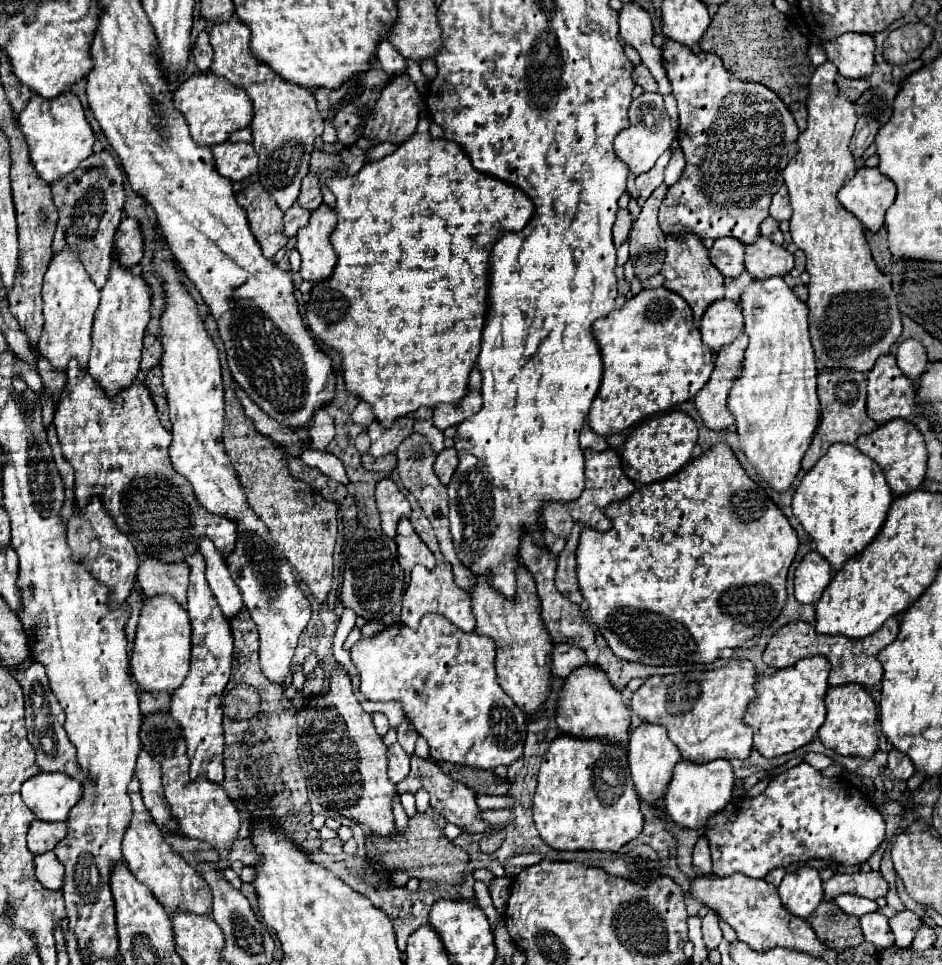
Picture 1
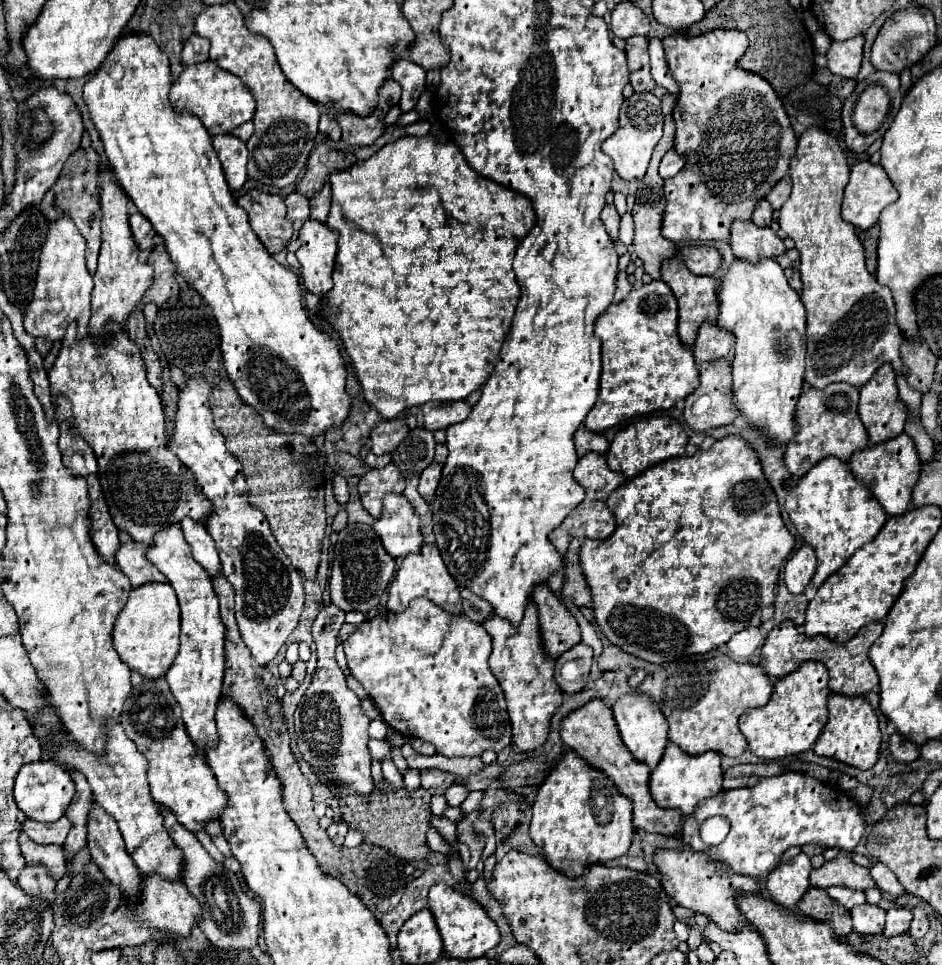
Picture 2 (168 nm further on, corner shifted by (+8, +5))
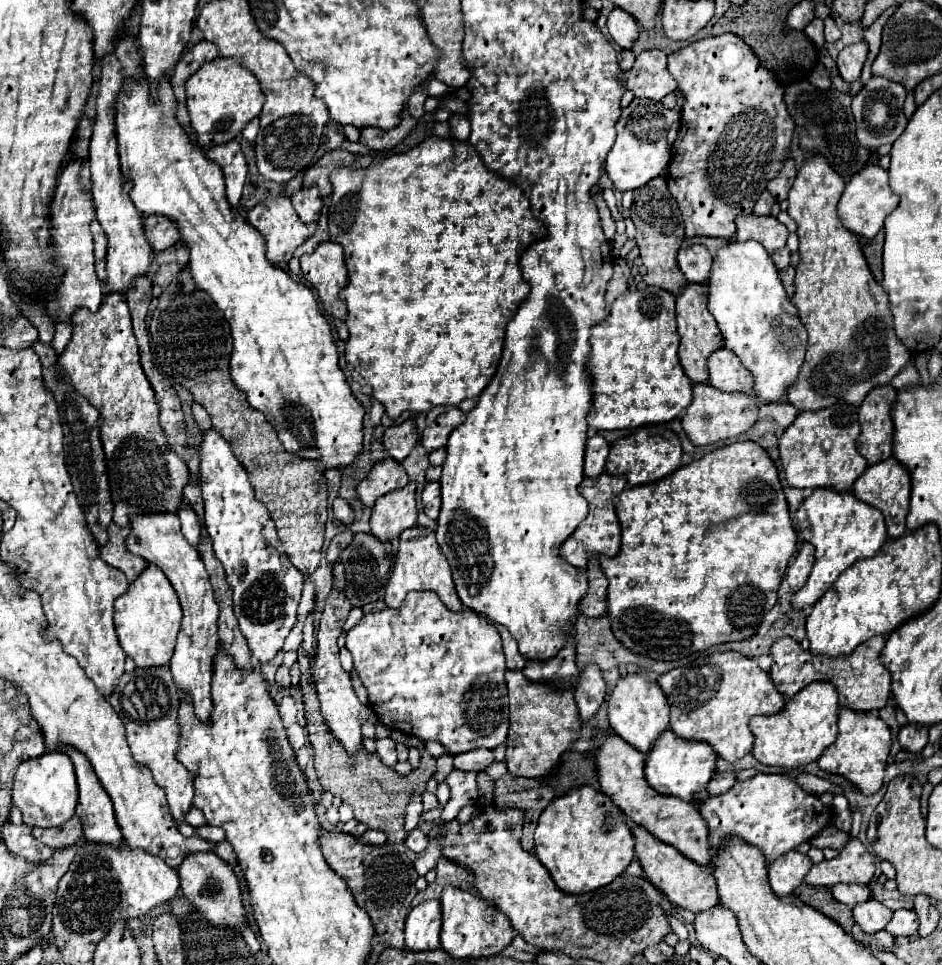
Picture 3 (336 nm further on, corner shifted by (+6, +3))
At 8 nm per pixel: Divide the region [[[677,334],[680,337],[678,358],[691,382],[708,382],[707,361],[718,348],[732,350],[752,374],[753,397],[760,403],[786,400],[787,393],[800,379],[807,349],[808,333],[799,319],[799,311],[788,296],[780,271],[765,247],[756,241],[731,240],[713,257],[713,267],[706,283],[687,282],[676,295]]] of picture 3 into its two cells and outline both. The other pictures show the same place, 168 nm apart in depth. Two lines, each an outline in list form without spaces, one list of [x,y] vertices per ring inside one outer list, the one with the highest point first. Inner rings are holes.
[[[731,240],[713,257],[713,267],[707,283],[709,285],[708,310],[721,331],[723,347],[732,350],[743,366],[752,374],[753,397],[761,404],[786,400],[788,391],[800,379],[808,333],[805,325],[799,319],[797,307],[794,306],[783,287],[780,271],[770,258],[770,254],[759,242]]]
[[[687,282],[676,295],[677,334],[680,337],[678,358],[691,382],[708,382],[707,361],[714,350],[723,347],[723,337],[719,327],[708,310],[708,283]]]

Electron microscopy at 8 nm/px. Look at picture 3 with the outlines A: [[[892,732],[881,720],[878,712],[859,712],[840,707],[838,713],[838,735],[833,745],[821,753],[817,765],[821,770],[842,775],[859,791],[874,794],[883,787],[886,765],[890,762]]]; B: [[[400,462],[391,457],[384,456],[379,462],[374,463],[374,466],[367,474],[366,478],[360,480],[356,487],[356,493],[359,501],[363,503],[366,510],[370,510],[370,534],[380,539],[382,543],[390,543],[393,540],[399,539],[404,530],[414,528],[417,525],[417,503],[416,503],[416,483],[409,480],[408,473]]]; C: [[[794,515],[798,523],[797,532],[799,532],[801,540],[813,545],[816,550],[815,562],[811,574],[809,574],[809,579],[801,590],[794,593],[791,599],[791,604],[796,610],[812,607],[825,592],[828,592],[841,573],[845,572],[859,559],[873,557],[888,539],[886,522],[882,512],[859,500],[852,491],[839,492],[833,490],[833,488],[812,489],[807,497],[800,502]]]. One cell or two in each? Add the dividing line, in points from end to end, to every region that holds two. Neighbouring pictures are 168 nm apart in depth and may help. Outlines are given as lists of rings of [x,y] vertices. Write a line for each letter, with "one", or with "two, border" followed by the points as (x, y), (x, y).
A: one
B: two, border (409, 480), (404, 486), (381, 495), (374, 502), (370, 510)
C: one

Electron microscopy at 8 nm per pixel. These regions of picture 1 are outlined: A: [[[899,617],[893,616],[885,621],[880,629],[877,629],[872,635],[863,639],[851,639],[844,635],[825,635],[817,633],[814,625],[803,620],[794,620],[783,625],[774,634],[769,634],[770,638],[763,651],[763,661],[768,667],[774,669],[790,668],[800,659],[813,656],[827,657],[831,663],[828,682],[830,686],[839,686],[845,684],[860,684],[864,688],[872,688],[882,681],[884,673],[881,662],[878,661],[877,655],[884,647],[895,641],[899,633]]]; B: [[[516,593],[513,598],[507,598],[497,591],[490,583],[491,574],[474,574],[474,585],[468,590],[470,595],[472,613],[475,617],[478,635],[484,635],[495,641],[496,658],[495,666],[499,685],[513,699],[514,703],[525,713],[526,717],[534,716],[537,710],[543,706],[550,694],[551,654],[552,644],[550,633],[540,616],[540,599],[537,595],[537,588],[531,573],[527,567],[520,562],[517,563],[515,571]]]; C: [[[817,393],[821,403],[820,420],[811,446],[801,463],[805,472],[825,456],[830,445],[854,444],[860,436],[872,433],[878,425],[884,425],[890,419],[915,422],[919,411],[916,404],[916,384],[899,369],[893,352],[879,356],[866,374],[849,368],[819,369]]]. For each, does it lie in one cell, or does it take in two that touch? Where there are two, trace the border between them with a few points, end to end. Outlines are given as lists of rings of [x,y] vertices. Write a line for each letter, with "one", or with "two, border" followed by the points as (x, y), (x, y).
A: one
B: one
C: two, border (866, 374), (865, 409), (867, 415), (878, 424)

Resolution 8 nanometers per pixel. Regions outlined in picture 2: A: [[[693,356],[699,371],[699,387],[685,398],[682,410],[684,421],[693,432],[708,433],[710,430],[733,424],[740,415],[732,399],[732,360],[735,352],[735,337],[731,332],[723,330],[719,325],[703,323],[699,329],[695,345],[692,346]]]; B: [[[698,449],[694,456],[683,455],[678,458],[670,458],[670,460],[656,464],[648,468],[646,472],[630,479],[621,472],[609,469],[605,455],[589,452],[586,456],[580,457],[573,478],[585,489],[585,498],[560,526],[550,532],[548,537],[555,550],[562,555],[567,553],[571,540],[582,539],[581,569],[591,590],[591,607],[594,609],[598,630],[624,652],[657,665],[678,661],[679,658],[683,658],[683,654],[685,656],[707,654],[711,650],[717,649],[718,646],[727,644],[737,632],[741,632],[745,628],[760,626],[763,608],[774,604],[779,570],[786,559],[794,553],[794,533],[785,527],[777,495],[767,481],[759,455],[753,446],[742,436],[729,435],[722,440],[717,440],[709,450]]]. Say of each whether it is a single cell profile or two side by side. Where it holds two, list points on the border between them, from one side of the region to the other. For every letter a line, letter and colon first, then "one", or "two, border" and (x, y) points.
A: two, border (729, 363), (725, 359), (719, 358), (698, 364)
B: two, border (627, 478), (605, 501), (615, 518), (615, 527), (610, 535), (605, 539), (582, 539)

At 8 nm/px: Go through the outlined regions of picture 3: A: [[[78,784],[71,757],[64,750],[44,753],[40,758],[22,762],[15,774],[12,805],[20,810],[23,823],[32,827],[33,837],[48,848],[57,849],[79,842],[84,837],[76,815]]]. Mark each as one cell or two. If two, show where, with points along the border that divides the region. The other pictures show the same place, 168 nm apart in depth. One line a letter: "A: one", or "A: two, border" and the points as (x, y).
A: two, border (75, 815), (72, 815), (58, 826), (32, 827)

